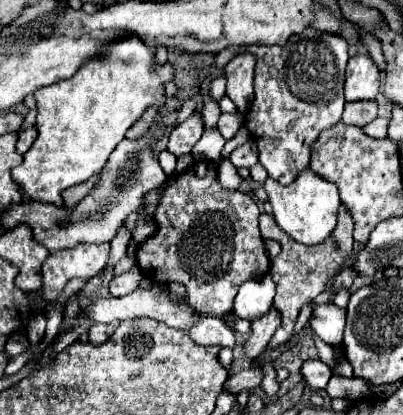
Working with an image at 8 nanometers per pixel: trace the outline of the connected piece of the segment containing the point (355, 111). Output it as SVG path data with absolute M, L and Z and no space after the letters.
M354 101L354 103L346 103L342 121L346 125L356 125L356 127L364 127L370 121L376 119L376 101Z

